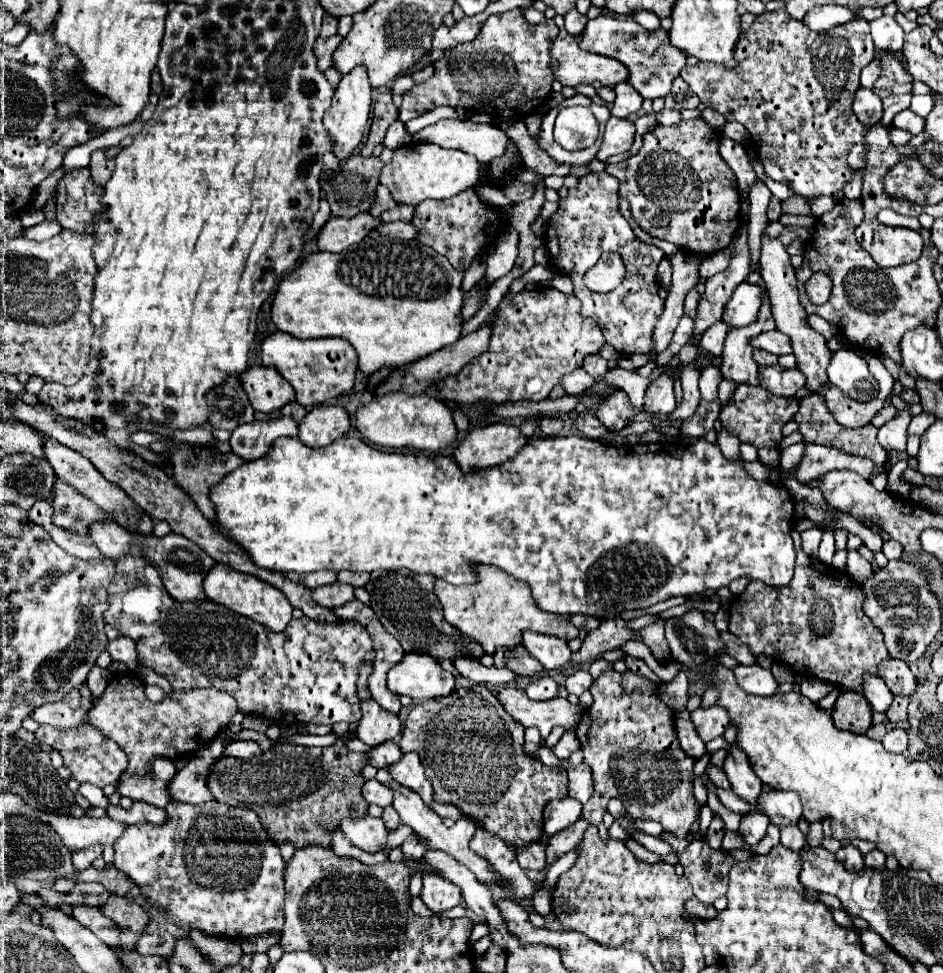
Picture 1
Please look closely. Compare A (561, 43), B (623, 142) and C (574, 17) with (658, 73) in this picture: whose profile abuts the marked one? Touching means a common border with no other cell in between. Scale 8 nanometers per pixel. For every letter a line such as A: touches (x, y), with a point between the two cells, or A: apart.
A: touches (605, 55)
B: apart
C: touches (583, 29)

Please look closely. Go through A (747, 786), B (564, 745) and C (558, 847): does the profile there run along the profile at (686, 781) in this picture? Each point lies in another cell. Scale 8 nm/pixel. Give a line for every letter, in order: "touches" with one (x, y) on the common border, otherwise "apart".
A: apart
B: touches (577, 738)
C: touches (586, 819)

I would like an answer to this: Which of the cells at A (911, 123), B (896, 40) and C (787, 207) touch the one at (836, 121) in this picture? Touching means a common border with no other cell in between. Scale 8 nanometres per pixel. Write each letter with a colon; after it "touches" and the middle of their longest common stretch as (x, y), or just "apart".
A: apart
B: touches (872, 39)
C: touches (801, 196)

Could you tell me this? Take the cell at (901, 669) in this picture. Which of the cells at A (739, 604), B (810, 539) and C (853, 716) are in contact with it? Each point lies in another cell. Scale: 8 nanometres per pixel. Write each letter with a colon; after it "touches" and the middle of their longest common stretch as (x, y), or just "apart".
A: touches (880, 663)
B: apart
C: apart

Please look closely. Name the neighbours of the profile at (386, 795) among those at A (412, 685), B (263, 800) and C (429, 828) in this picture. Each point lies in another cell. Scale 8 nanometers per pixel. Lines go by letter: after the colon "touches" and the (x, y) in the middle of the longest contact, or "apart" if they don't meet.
A: apart
B: touches (363, 795)
C: touches (393, 796)

